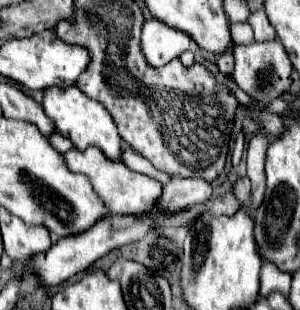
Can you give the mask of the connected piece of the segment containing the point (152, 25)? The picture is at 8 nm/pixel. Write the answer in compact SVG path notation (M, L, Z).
M157 18L143 22L141 54L145 56L145 62L149 66L159 68L171 58L181 56L181 52L185 52L187 48L191 48L191 38L187 34L165 26Z

